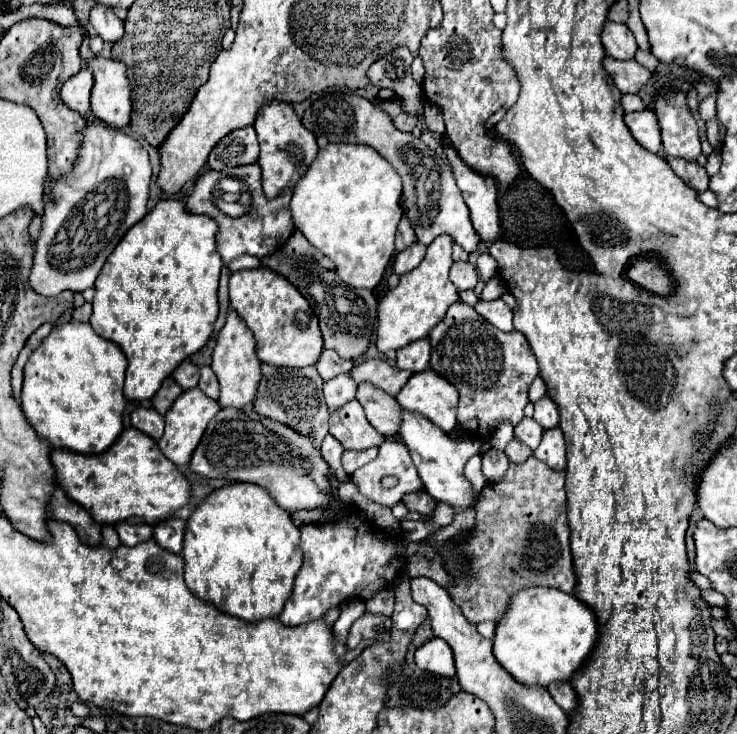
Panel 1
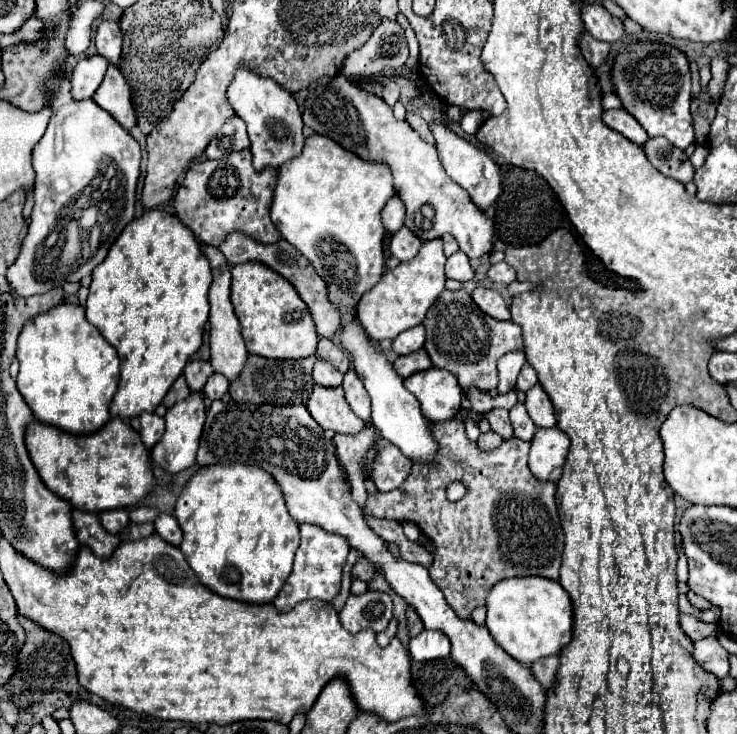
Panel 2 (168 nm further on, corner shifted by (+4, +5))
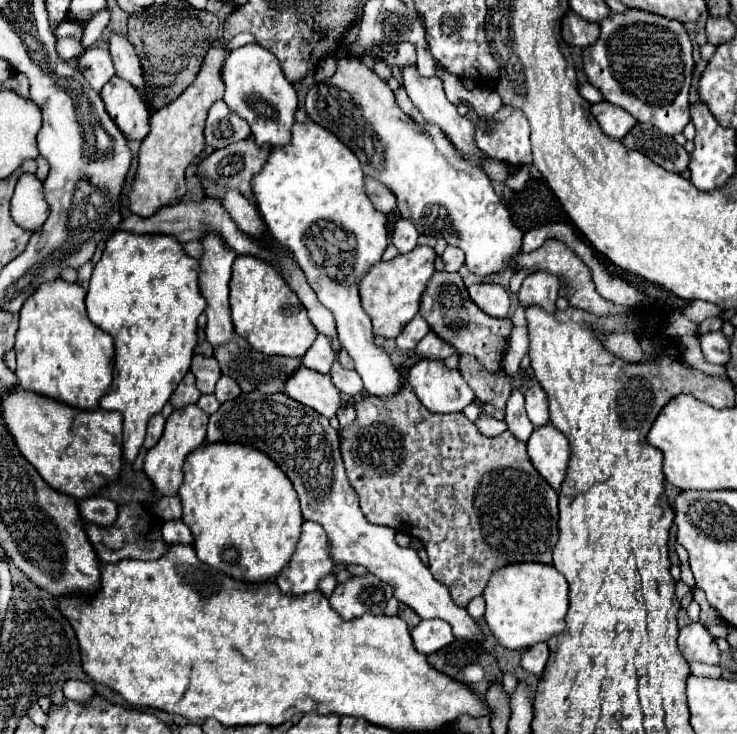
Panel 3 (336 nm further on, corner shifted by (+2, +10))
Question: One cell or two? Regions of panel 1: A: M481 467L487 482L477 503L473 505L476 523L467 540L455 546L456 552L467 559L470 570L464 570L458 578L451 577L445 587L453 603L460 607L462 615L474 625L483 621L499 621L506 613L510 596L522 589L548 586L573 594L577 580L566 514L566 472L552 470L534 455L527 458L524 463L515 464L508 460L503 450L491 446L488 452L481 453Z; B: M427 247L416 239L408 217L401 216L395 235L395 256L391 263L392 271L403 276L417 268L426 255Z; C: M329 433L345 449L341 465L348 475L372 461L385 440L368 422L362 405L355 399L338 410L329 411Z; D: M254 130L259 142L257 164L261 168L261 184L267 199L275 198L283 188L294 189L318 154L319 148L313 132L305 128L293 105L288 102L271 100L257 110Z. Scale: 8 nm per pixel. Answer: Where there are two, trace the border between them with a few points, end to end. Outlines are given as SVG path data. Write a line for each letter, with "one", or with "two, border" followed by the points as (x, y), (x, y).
A: two, border (510, 462), (506, 471), (498, 479), (487, 481)
B: two, border (416, 241), (405, 248), (395, 253)
C: two, border (378, 447), (372, 446), (358, 450), (345, 449)
D: one

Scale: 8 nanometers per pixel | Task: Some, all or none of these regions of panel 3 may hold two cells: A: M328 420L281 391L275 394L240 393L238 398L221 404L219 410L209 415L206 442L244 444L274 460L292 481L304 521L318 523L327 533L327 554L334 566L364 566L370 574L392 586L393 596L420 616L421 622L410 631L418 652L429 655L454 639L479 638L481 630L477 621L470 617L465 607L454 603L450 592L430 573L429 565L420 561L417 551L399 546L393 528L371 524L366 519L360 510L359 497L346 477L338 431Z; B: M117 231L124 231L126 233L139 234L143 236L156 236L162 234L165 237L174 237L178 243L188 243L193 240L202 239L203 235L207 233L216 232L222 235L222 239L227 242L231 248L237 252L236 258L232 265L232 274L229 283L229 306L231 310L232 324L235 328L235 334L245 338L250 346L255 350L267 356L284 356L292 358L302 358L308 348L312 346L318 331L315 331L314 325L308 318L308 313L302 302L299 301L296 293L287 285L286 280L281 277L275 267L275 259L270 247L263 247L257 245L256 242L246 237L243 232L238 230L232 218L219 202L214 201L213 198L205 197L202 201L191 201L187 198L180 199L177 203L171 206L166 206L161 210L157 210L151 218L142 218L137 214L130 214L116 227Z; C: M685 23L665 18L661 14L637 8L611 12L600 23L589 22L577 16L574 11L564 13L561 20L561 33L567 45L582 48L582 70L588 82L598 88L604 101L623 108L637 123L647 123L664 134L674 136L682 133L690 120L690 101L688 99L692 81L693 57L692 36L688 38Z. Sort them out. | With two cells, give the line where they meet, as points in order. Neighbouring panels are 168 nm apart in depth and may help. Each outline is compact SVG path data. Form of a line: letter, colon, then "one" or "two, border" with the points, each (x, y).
A: two, border (421, 619), (443, 619), (450, 626), (452, 635), (455, 638)
B: two, border (237, 255), (240, 253), (258, 255), (273, 264)
C: two, border (599, 23), (597, 38), (590, 45), (582, 49)

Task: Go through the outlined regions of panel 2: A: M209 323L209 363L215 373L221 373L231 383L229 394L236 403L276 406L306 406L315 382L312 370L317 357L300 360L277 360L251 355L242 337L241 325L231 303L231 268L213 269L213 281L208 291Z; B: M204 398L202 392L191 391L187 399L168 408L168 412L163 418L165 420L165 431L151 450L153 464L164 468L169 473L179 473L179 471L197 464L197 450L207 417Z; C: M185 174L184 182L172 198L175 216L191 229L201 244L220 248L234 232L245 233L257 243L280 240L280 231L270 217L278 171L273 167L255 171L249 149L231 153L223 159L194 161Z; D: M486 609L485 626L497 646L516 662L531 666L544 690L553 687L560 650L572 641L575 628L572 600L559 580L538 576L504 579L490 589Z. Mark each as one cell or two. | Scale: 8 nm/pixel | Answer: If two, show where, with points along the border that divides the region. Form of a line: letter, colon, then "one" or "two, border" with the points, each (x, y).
A: two, border (249, 354), (242, 370), (232, 383)
B: one
C: one
D: two, border (558, 656), (551, 655), (540, 658), (530, 665)

